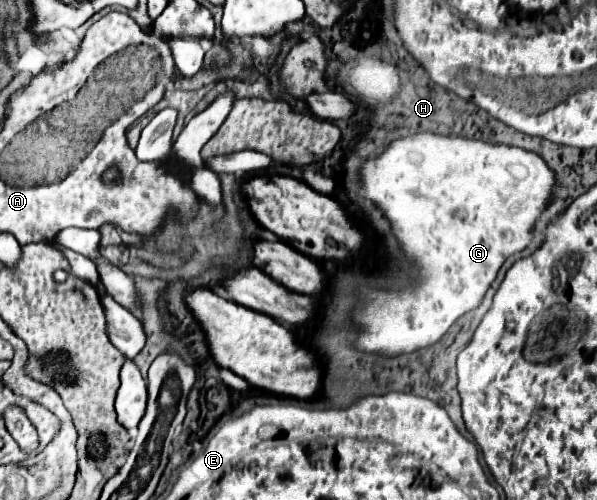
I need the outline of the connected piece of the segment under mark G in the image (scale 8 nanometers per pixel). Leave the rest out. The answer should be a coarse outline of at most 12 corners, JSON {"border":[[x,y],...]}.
{"border":[[420,132],[362,164],[420,266],[364,290],[360,350],[434,344],[528,246],[554,174]]}

